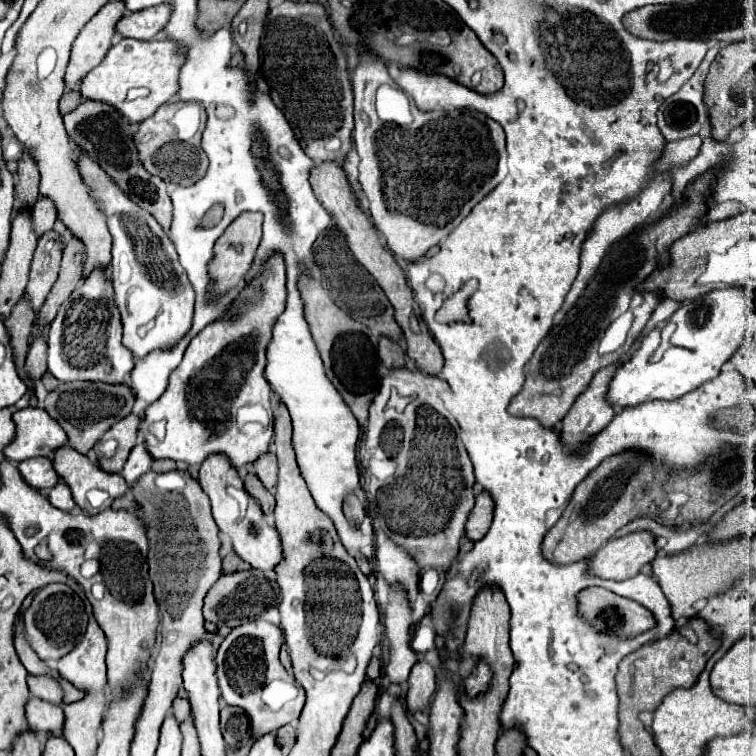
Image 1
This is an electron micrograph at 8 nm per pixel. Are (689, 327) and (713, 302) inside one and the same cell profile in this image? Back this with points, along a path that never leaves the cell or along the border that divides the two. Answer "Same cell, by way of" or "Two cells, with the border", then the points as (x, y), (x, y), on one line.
Same cell, by way of (700, 312)

